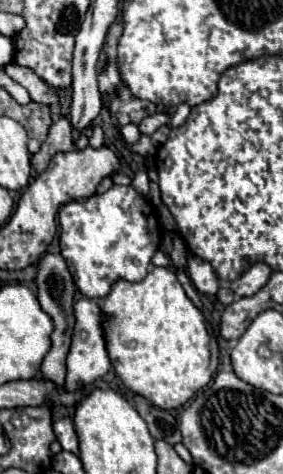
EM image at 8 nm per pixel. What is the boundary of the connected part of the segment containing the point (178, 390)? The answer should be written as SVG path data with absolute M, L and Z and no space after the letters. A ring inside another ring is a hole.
M153 268L141 282L117 280L111 286L109 294L103 298L101 312L105 316L103 334L111 364L115 368L115 374L131 392L141 394L145 400L149 400L153 406L161 410L175 410L187 404L197 390L209 384L211 354L209 354L209 334L203 322L203 314L187 298L173 270Z

